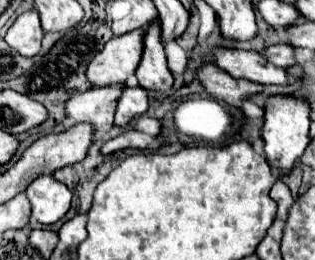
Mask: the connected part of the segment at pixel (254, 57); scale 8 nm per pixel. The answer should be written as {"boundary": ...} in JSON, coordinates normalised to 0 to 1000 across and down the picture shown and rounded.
{"boundary":[[[689,188],[683,250],[708,258],[740,296],[778,296],[829,327],[917,327],[911,273],[892,258],[873,258],[810,196]]]}

